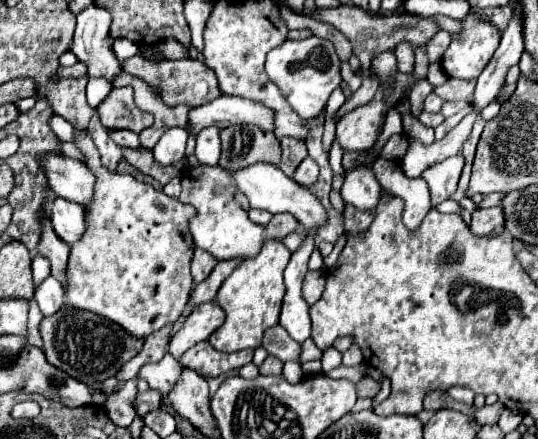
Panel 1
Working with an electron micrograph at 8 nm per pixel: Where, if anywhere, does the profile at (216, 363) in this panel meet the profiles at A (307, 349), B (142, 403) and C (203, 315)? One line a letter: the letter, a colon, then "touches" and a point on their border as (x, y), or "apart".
A: apart
B: apart
C: touches (191, 347)

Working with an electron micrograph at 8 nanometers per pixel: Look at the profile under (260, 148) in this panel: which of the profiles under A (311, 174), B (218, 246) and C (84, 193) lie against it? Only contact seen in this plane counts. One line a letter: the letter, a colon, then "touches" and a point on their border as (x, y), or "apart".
A: apart
B: touches (223, 169)
C: apart

